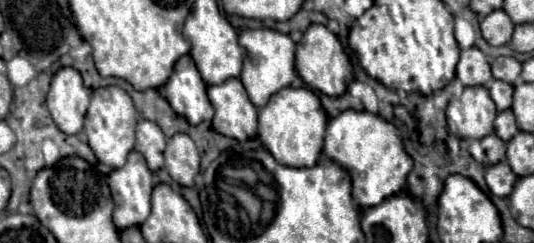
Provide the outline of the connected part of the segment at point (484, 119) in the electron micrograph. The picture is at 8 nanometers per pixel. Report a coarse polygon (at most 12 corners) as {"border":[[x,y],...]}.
{"border":[[466,86],[446,108],[458,138],[494,132],[498,110],[486,86]]}

